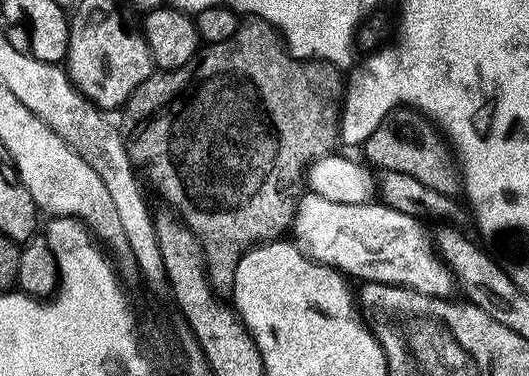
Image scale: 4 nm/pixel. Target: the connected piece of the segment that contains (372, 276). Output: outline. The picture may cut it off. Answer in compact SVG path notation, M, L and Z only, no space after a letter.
M307 196L298 203L293 238L307 257L323 266L334 266L344 276L450 299L457 290L455 275L437 256L432 239L427 239L419 222L416 215L402 214L386 204L333 204L333 200Z

